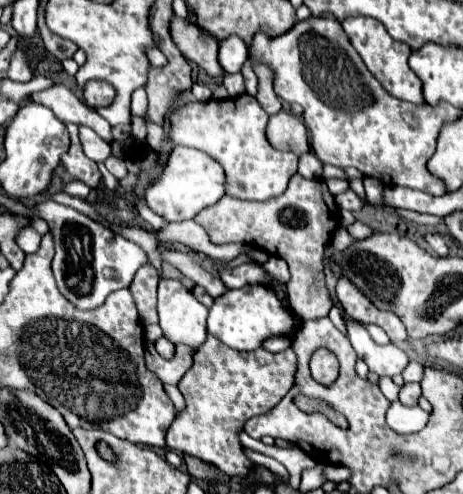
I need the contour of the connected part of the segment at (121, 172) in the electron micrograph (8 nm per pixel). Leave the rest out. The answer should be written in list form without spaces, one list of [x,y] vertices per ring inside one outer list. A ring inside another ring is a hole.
[[[109,156],[107,160],[105,160],[105,166],[107,166],[107,170],[115,176],[115,178],[123,178],[125,174],[127,174],[127,168],[125,168],[125,162],[121,160],[121,158],[115,158],[115,156]]]

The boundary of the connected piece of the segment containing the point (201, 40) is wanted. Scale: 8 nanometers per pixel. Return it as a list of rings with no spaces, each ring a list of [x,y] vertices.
[[[173,16],[171,34],[173,34],[173,42],[177,42],[177,48],[189,62],[195,62],[197,66],[201,66],[209,76],[225,74],[217,62],[219,42],[213,36],[205,34],[205,30],[201,30],[195,22]]]

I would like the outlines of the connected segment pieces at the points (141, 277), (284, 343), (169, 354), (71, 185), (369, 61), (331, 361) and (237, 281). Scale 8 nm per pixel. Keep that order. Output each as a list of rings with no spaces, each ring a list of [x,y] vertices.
[[[147,262],[139,268],[129,286],[143,324],[157,324],[159,320],[157,318],[157,284],[159,284],[157,271]]]
[[[269,338],[269,342],[265,342],[265,350],[269,350],[269,352],[283,352],[283,350],[287,350],[291,346],[291,340],[289,338]]]
[[[163,336],[155,342],[155,350],[163,358],[173,358],[173,354],[175,354],[175,346],[167,338],[163,338]]]
[[[71,180],[71,182],[63,184],[63,192],[69,194],[69,196],[75,196],[75,198],[87,198],[91,188],[87,184],[79,182],[79,180]]]
[[[361,16],[359,18],[347,18],[343,22],[343,30],[351,38],[351,44],[355,46],[355,50],[363,58],[369,72],[373,72],[373,76],[383,84],[383,88],[389,94],[393,94],[399,100],[407,100],[407,102],[415,102],[415,104],[425,102],[423,90],[421,90],[421,80],[417,78],[417,74],[407,64],[409,54],[411,54],[411,48],[407,44],[389,38],[385,26],[381,26],[381,22],[377,22],[375,18],[361,18]]]
[[[317,350],[311,358],[311,374],[319,384],[333,384],[339,376],[339,360],[329,350]]]
[[[223,264],[219,276],[221,276],[221,280],[225,282],[227,288],[241,288],[241,286],[247,286],[247,284],[269,286],[271,290],[277,290],[277,296],[281,298],[281,304],[285,306],[285,310],[291,310],[291,306],[287,302],[289,298],[285,298],[285,284],[271,278],[259,264],[241,264],[237,268],[227,268]]]

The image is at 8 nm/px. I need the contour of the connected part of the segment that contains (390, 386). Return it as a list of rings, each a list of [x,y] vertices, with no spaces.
[[[383,376],[381,380],[379,380],[379,388],[381,388],[381,392],[393,402],[393,400],[397,400],[397,394],[399,394],[399,386],[391,380],[391,378],[387,378],[387,376]]]

